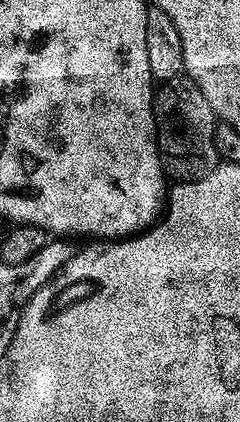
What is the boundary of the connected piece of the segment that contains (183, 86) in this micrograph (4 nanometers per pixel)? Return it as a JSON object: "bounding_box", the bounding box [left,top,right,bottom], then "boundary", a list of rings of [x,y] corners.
{"bounding_box":[152,75,218,182],"boundary":[[[187,75],[163,82],[155,90],[152,99],[152,114],[160,166],[173,182],[197,181],[218,164],[216,151],[218,118],[210,107],[210,103],[206,103],[206,95],[198,91],[196,84]]]}

